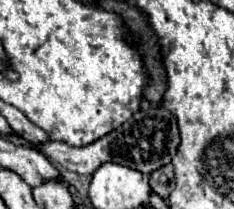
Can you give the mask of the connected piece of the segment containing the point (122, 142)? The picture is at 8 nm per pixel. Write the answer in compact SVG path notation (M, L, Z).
M152 107L148 111L134 113L120 129L114 129L112 133L100 137L98 141L86 147L70 147L66 143L52 141L52 145L44 145L44 149L40 151L44 151L52 163L80 175L92 175L104 163L118 163L136 169L140 173L154 173L156 169L172 163L172 157L178 153L178 145L180 145L180 131L176 117L168 109Z

